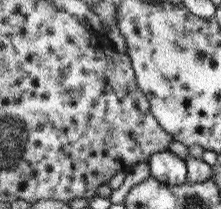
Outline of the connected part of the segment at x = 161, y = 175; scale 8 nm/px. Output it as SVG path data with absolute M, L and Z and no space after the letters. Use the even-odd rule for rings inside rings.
M168 150L156 152L150 156L148 162L151 175L158 181L166 182L168 185L186 183L187 165L184 159Z

